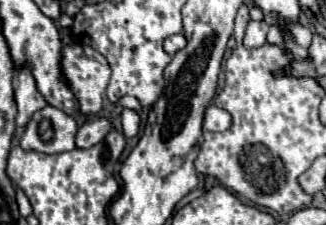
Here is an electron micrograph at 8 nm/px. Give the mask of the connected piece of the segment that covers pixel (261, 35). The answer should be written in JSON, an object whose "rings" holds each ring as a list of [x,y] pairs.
{"rings":[[[249,22],[245,36],[243,36],[243,46],[245,48],[259,48],[265,44],[265,22]]]}

